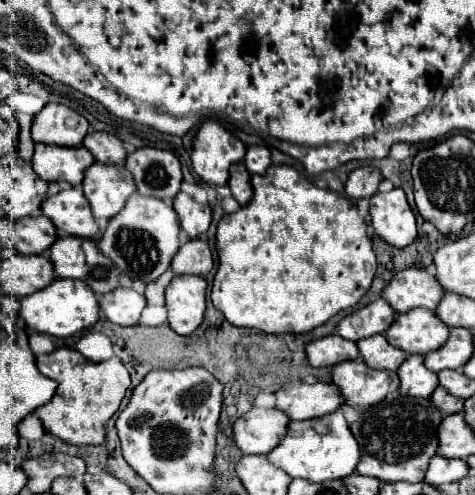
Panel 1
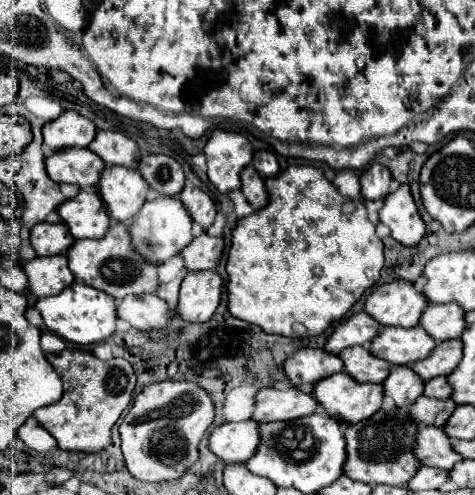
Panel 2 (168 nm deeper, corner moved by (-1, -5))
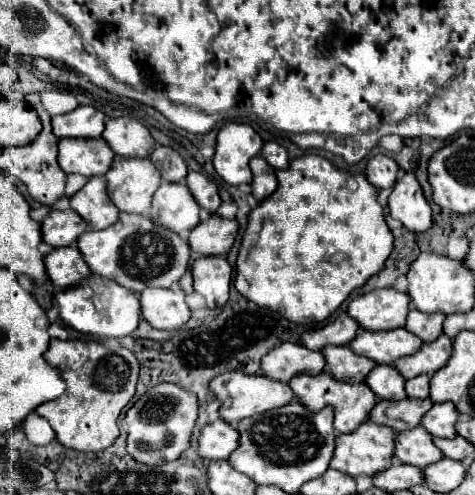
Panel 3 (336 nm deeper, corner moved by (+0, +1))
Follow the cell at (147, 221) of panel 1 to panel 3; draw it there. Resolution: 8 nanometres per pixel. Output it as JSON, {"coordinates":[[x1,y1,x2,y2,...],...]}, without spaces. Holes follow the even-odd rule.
{"coordinates":[[162,182,152,198,150,220,170,232,180,234,182,230,192,230,198,224,198,212,200,206,184,182]]}

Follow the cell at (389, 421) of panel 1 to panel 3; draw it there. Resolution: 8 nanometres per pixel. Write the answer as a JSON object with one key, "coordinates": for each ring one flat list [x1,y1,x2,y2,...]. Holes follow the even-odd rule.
{"coordinates":[[364,420,356,428,356,432,336,436,336,450,334,450,334,458,330,462,330,468,350,474,354,478,364,476,364,474,376,476,378,472,390,468,394,462,394,436,396,436,394,430,380,426,380,424,370,424,370,420]]}

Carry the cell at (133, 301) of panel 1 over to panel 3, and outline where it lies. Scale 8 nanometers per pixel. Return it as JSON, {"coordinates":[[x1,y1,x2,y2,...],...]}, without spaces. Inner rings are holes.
{"coordinates":[[146,288,140,294,142,318,158,330,176,330,190,318,184,292,178,288]]}

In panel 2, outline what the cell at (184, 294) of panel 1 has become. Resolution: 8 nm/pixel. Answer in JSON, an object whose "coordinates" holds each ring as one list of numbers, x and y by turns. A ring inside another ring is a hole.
{"coordinates":[[215,270,187,272,179,292,179,316,187,322,207,322,221,302,221,292,223,278]]}

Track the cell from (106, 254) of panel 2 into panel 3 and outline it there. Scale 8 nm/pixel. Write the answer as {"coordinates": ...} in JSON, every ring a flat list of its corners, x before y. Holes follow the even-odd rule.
{"coordinates":[[122,214,118,222,100,232,86,230,78,238,78,250,82,252,92,274,102,278,110,278,124,288,130,288,134,294,140,294,148,286,170,288,174,282,182,278,190,260,188,242,178,234,156,228,146,216,140,214]]}

